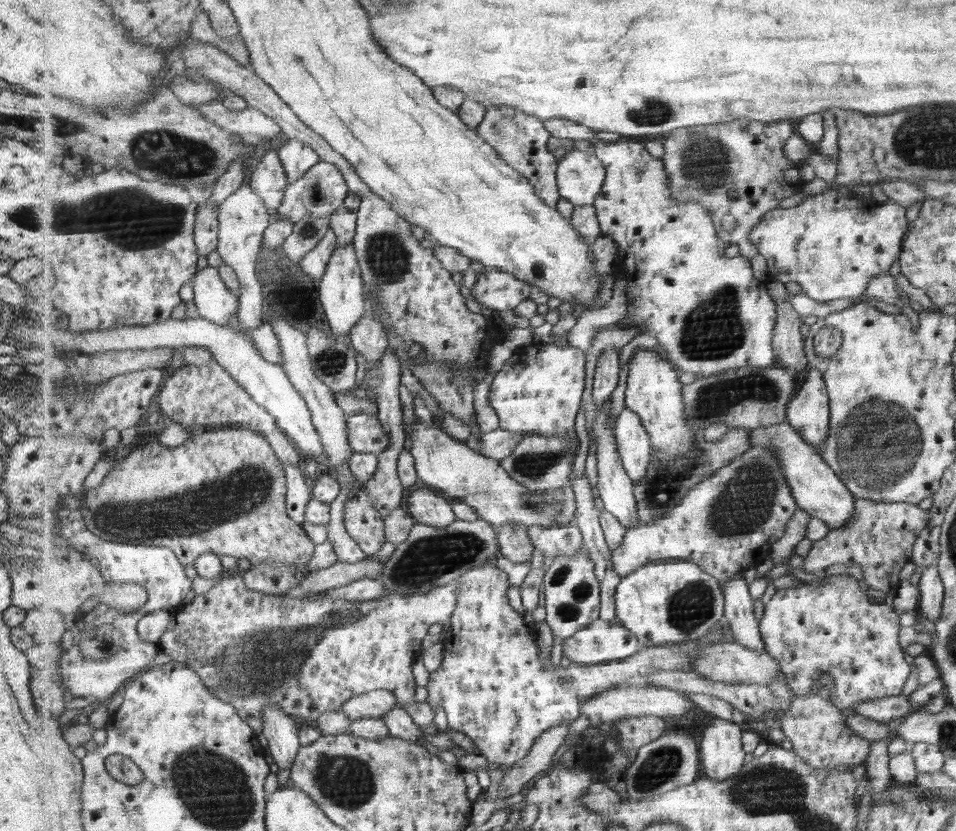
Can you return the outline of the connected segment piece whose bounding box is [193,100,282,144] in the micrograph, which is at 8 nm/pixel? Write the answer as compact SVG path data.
M221 100L193 107L198 107L216 126L223 126L237 136L245 136L253 144L269 140L282 131L276 120L255 107L248 106L234 111L227 108Z

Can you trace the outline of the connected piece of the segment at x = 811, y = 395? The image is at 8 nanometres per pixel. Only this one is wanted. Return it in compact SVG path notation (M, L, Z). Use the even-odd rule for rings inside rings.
M809 368L796 396L789 403L788 422L821 453L821 446L832 430L831 402L823 373Z

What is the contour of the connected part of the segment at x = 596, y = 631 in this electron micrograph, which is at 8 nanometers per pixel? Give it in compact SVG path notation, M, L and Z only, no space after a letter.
M617 617L613 621L597 619L587 628L576 632L571 638L562 640L562 645L563 656L571 662L581 665L598 665L599 663L622 661L643 649L640 644L640 638L637 638L637 635L630 631Z

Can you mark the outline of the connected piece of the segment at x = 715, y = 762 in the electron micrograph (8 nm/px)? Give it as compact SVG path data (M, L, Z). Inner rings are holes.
M715 718L701 731L700 756L705 775L723 782L741 773L747 753L742 738L742 725Z

